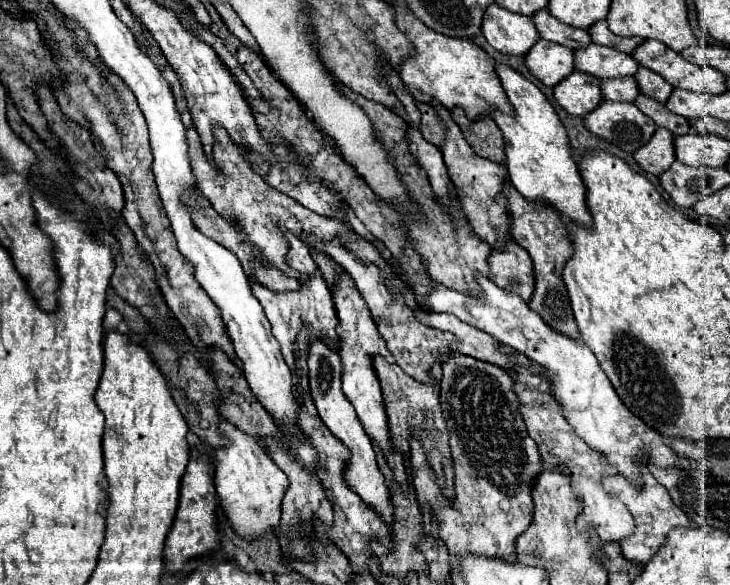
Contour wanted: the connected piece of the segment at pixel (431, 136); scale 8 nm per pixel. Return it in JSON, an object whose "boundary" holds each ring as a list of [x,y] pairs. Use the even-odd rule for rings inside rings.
{"boundary":[[[417,103],[421,112],[421,131],[423,137],[433,145],[441,147],[445,141],[445,125],[439,119],[439,115],[435,113],[435,109],[426,103]]]}

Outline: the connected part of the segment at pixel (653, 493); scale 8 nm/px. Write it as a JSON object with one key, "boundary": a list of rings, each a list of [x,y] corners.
{"boundary":[[[643,467],[643,479],[645,479],[645,487],[643,489],[635,489],[621,475],[607,475],[607,477],[603,477],[605,491],[609,495],[617,497],[619,501],[623,501],[627,505],[627,509],[631,511],[633,519],[635,519],[637,533],[633,537],[629,537],[629,539],[621,541],[621,549],[623,549],[625,559],[641,563],[641,565],[645,565],[661,549],[661,545],[667,541],[667,533],[671,529],[675,529],[675,527],[691,527],[691,519],[673,503],[673,499],[667,493],[667,489],[651,477],[647,467]]]}

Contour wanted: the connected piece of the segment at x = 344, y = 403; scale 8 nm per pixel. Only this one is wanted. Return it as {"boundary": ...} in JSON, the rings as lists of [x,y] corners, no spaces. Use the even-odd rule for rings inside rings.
{"boundary":[[[317,341],[317,345],[311,345],[311,349],[309,349],[307,363],[309,363],[311,395],[313,395],[313,401],[315,401],[317,409],[319,409],[319,417],[329,427],[329,431],[341,443],[345,443],[345,447],[351,451],[351,457],[347,459],[347,465],[345,465],[345,483],[347,483],[347,487],[353,489],[367,505],[371,505],[373,511],[377,511],[381,515],[381,519],[387,523],[387,527],[391,529],[393,505],[391,505],[389,487],[385,485],[385,477],[377,467],[371,439],[367,437],[361,421],[357,421],[357,413],[355,413],[353,405],[343,397],[343,391],[341,391],[341,359],[339,359],[339,355],[333,349],[329,349],[325,343]]]}

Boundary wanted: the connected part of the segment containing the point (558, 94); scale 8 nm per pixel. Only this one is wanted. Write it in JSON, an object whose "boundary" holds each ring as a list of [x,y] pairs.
{"boundary":[[[573,71],[555,87],[555,101],[569,115],[585,117],[601,103],[601,79]]]}

